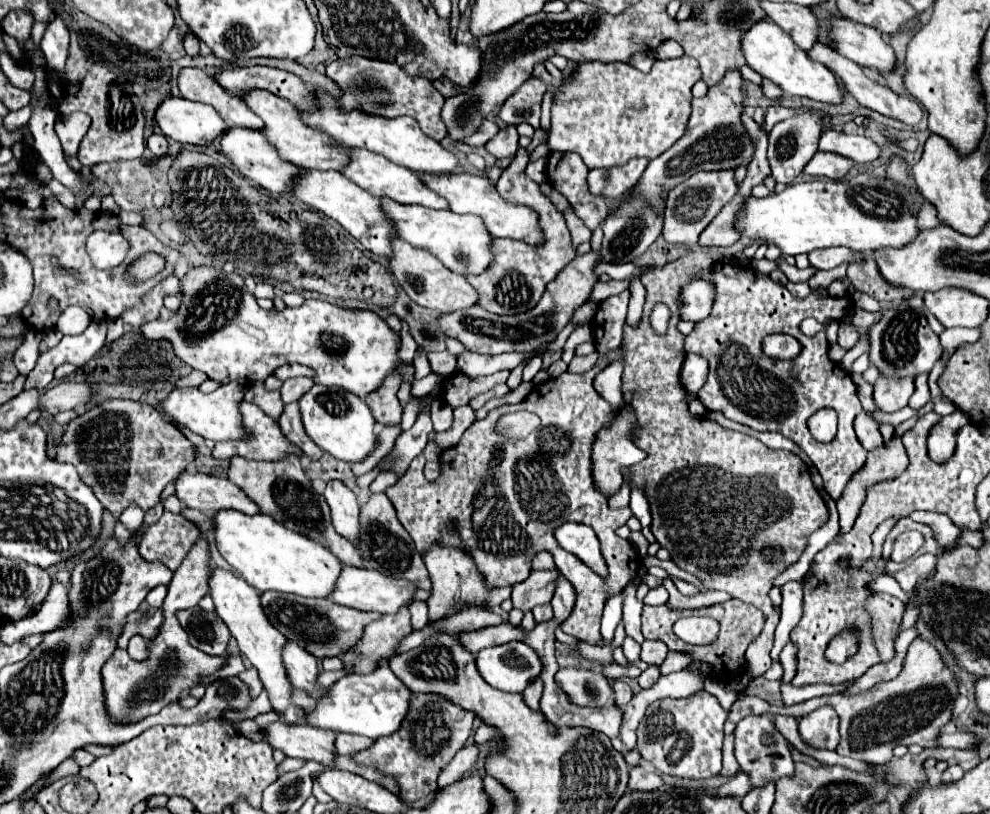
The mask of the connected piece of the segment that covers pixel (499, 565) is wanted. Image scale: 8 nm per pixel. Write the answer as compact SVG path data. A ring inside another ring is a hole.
M600 358L598 366L590 372L564 372L538 386L538 390L534 388L522 402L490 410L484 420L474 422L474 426L464 432L454 448L442 454L442 458L466 458L466 462L440 462L440 478L428 482L422 474L426 460L424 456L418 456L410 464L410 470L386 490L398 512L398 520L420 554L426 554L434 544L462 548L478 566L486 588L500 588L526 580L532 558L538 552L550 552L556 568L576 590L576 606L562 623L562 630L598 646L604 644L600 618L606 596L624 590L624 586L638 574L634 566L640 564L634 544L616 534L616 528L626 524L632 516L630 508L610 510L608 498L594 488L590 474L590 446L594 436L602 426L608 426L616 414L616 408L612 408L592 386L594 376L602 368ZM516 410L538 414L542 420L540 428L518 442L496 436L494 424L500 414ZM454 520L458 522L458 532L448 534L446 524ZM566 520L586 524L596 532L610 572L606 580L598 578L598 574L594 574L580 558L562 550L556 542L554 530Z

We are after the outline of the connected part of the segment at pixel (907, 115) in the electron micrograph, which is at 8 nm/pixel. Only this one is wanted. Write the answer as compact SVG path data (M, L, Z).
M816 42L806 54L808 54L808 58L812 58L814 62L822 62L838 80L842 80L844 86L846 86L846 90L858 100L858 104L862 104L862 106L866 106L866 108L870 108L870 110L876 110L876 112L880 112L880 114L884 114L884 116L898 118L898 120L902 120L902 122L906 122L906 124L910 124L910 126L914 126L914 124L920 122L920 118L922 118L922 108L920 108L920 104L918 104L914 98L910 98L910 96L898 96L898 94L894 94L890 88L880 86L880 84L868 80L858 64L850 62L848 58L844 58L842 54L838 54L838 52L832 50L830 46L826 46L826 44L822 44L822 42Z

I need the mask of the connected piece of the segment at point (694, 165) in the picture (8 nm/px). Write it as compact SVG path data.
M730 70L718 84L714 84L712 88L708 88L708 94L704 98L692 98L692 114L690 114L690 120L688 120L688 128L686 128L686 134L682 140L678 140L668 152L660 154L658 158L650 160L648 168L644 170L642 178L638 180L636 186L632 186L628 192L624 192L620 198L616 198L610 206L608 212L614 212L614 208L626 200L626 198L636 198L640 196L640 200L650 206L650 210L654 210L656 214L664 214L666 210L666 198L668 198L668 192L684 182L686 178L690 178L692 174L700 172L700 170L722 170L722 168L738 168L740 164L748 164L750 158L752 158L752 142L740 122L740 112L742 112L742 76L738 70Z

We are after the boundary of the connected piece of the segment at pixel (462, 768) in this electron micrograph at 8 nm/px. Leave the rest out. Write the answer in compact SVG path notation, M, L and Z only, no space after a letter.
M476 744L464 746L464 748L454 756L454 760L446 766L446 770L440 774L438 787L443 788L446 784L452 784L452 782L460 780L464 774L470 774L472 768L474 768L474 764L476 764L476 760L478 760L478 754L480 754L480 750L478 750Z

